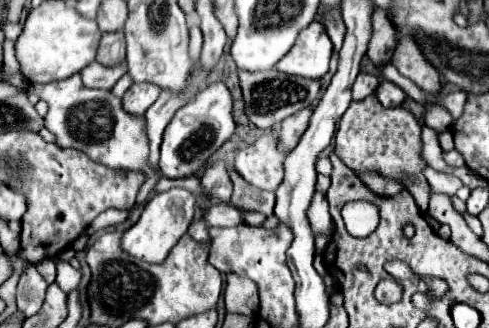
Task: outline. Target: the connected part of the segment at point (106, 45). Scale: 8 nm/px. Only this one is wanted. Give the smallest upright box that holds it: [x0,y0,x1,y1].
[96,31,124,67]

